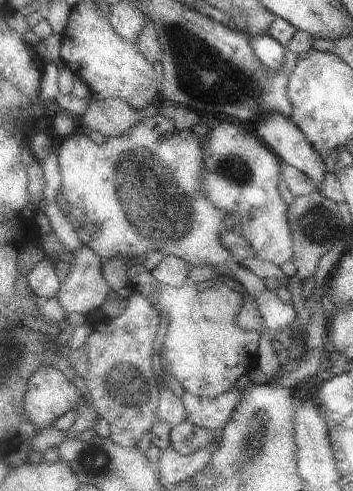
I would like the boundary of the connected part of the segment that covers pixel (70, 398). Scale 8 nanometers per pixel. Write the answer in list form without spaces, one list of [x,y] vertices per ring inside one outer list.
[[[42,365],[30,379],[21,415],[34,423],[38,431],[44,431],[76,409],[82,400],[80,395],[76,384],[70,382],[61,369]]]

